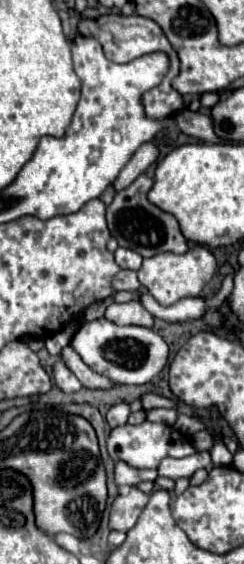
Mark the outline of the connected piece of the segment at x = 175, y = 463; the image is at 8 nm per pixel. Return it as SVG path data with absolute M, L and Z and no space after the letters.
M196 452L186 458L164 458L158 466L158 476L166 476L172 480L190 478L198 468L212 468L212 460L208 452Z

